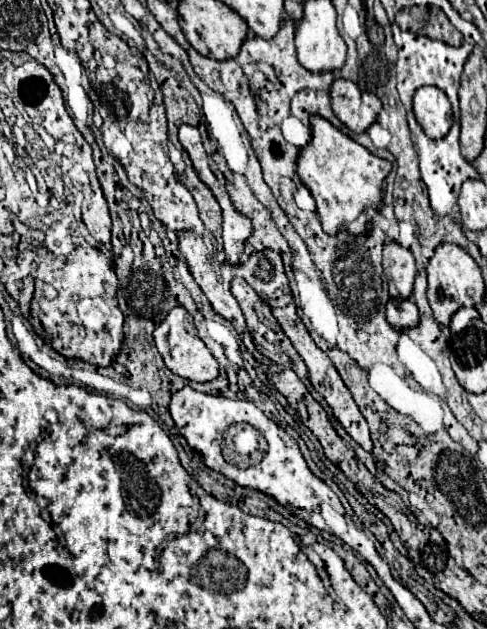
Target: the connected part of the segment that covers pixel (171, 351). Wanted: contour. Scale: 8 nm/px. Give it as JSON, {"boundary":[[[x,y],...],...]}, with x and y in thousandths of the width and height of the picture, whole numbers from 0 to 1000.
{"boundary":[[[376,486],[351,490],[343,506],[318,521],[314,534],[318,534],[322,556],[326,556],[326,563],[339,572],[339,582],[355,595],[363,595],[372,601],[384,601],[384,604],[396,604],[396,607],[429,607],[429,604],[446,601],[450,579],[437,569],[437,563],[425,556],[417,541],[405,534],[405,521],[396,515],[396,502]]]}

